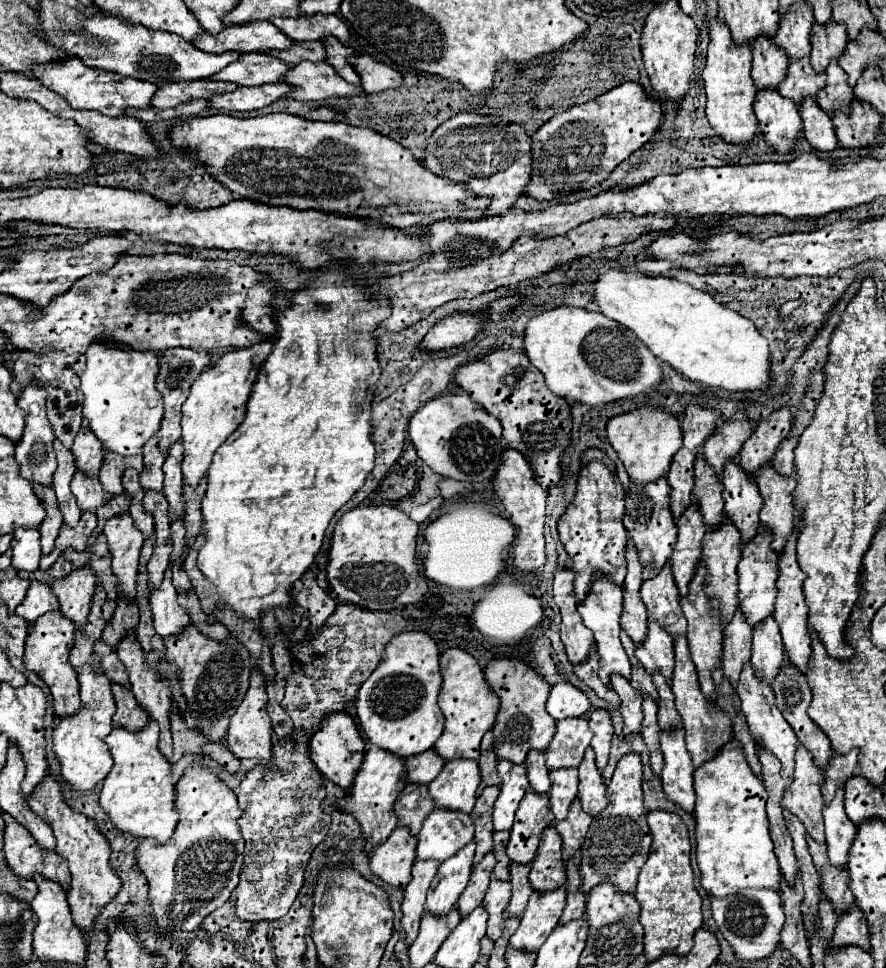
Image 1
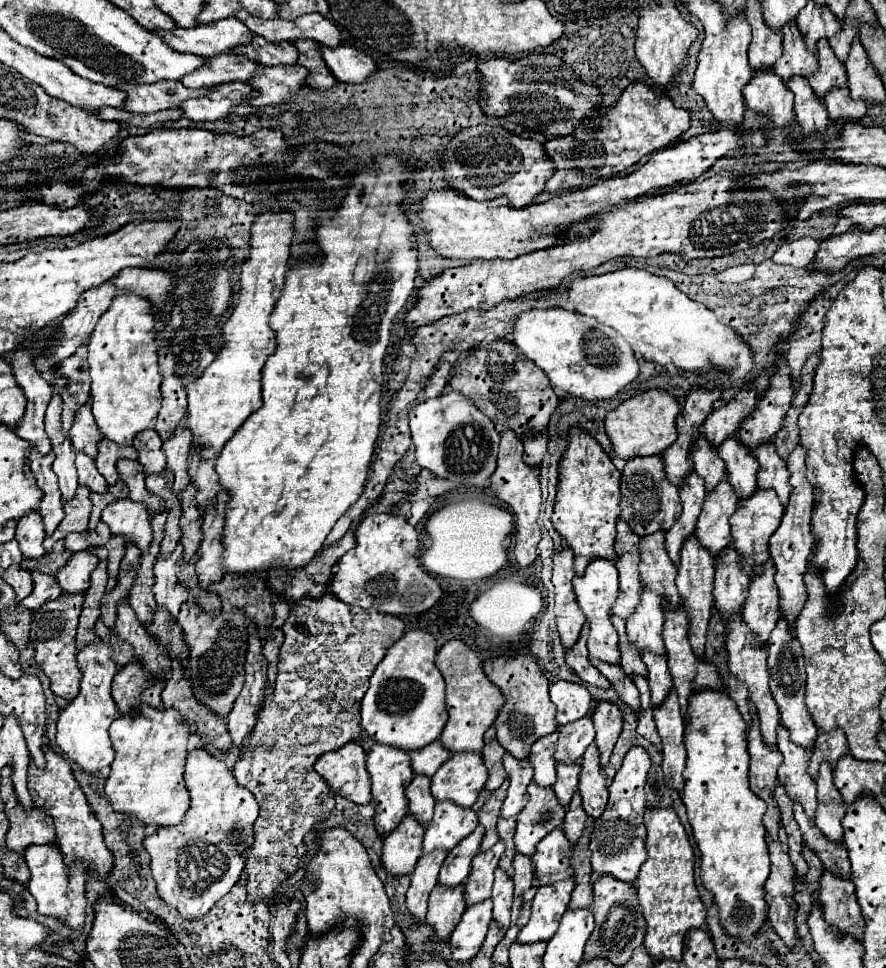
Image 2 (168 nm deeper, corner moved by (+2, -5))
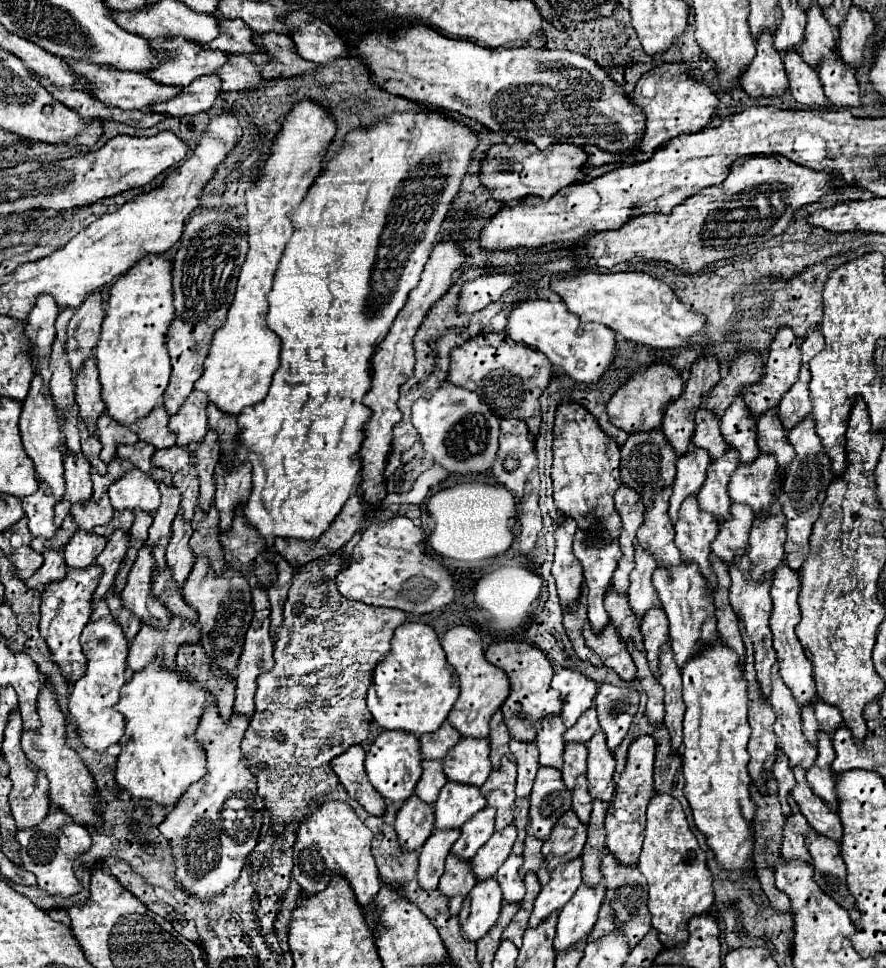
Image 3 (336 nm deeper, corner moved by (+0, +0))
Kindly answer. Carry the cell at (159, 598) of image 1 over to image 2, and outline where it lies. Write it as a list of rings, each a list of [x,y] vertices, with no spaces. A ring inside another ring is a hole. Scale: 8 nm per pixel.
[[[182,544],[168,556],[168,558],[158,558],[154,564],[154,574],[156,574],[156,584],[154,584],[154,596],[158,606],[166,606],[172,618],[176,618],[180,606],[190,598],[190,590],[178,582],[176,576],[176,562],[182,554]]]

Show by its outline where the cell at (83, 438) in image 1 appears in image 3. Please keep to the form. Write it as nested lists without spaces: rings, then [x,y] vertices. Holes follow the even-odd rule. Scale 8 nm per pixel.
[[[90,357],[82,371],[76,377],[76,405],[80,409],[80,417],[86,423],[90,435],[96,433],[96,421],[104,413],[104,405],[100,399],[98,385],[98,369],[94,365],[94,357]]]

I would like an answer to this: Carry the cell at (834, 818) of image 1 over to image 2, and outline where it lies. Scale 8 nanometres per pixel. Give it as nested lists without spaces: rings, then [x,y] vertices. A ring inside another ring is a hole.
[[[828,762],[820,764],[816,782],[818,782],[818,810],[814,818],[816,826],[828,836],[828,840],[840,842],[844,836],[842,818],[846,814],[846,808],[844,808],[846,804],[832,782],[832,766]]]

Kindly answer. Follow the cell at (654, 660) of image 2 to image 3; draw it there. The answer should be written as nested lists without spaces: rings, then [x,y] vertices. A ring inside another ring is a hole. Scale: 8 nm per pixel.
[[[650,609],[646,613],[646,617],[642,617],[642,621],[640,621],[640,631],[644,637],[650,671],[654,673],[654,677],[658,677],[660,675],[660,667],[658,667],[660,649],[662,649],[662,645],[670,643],[668,629],[666,629],[666,615],[662,613],[662,609]]]

